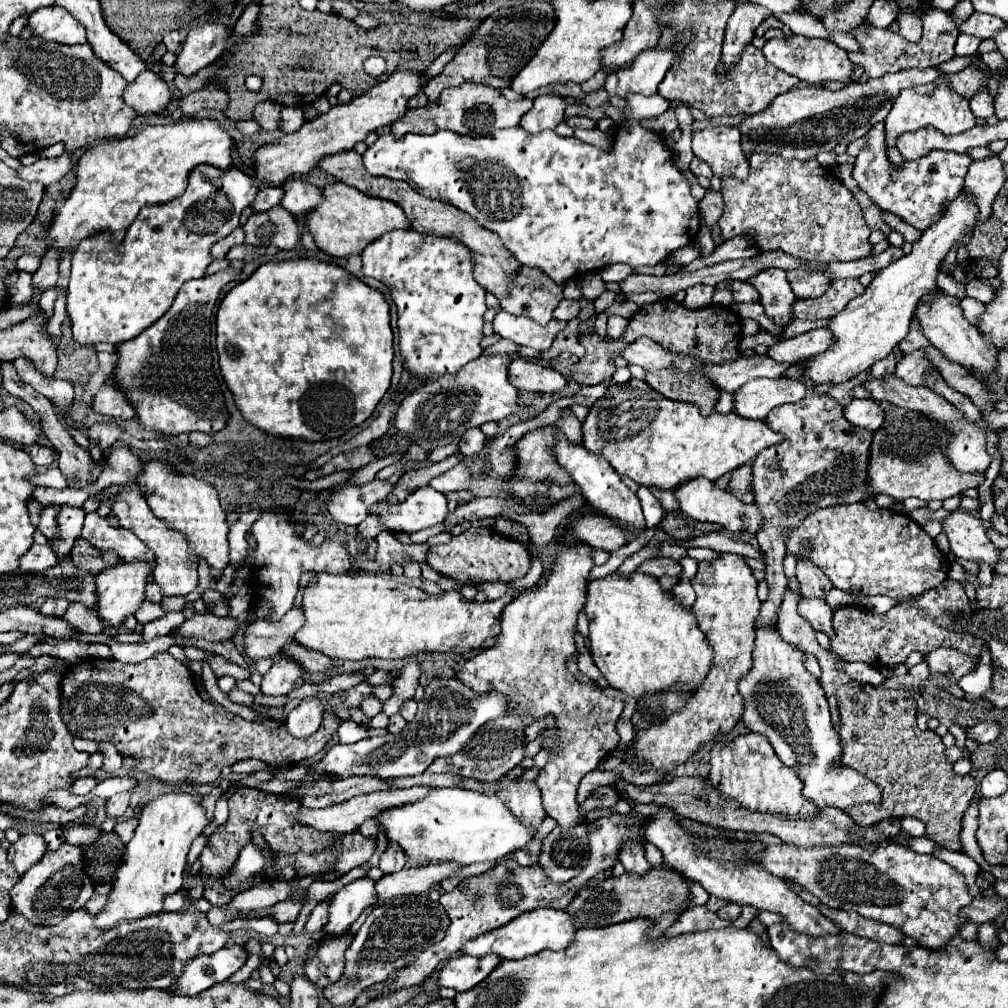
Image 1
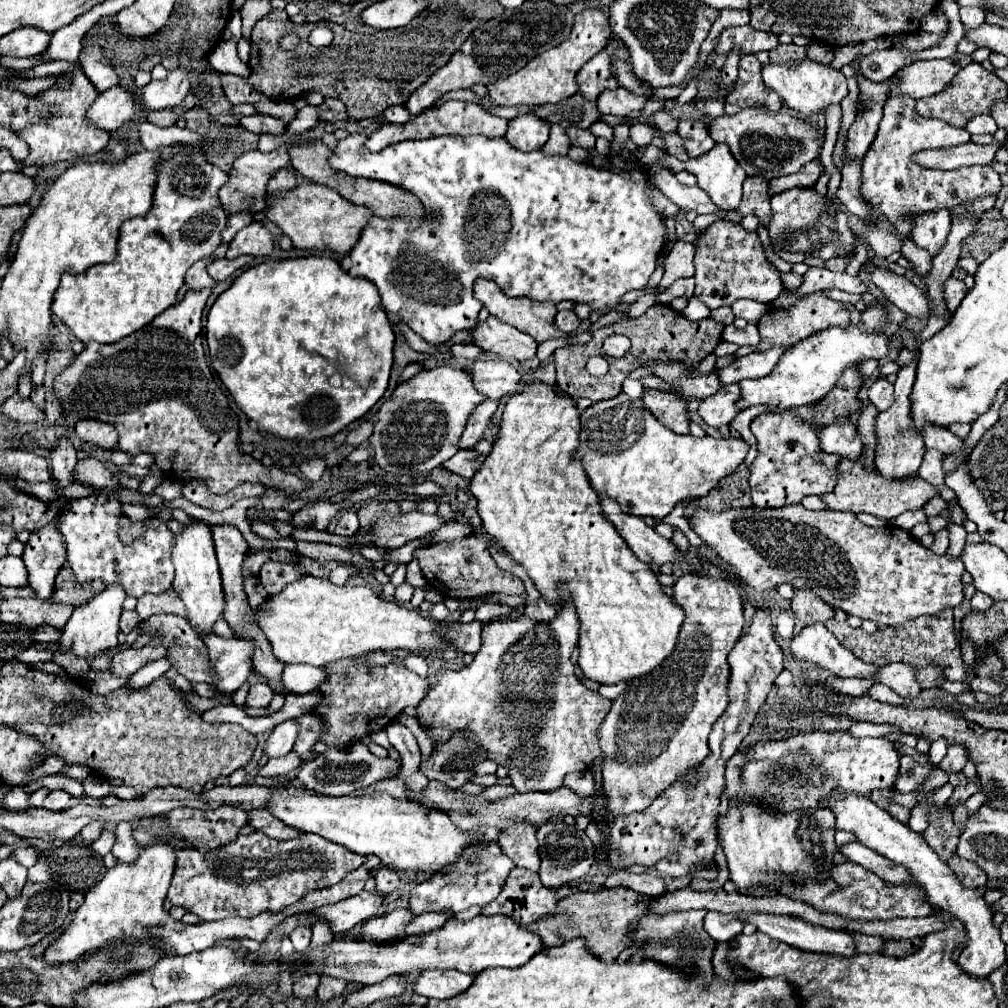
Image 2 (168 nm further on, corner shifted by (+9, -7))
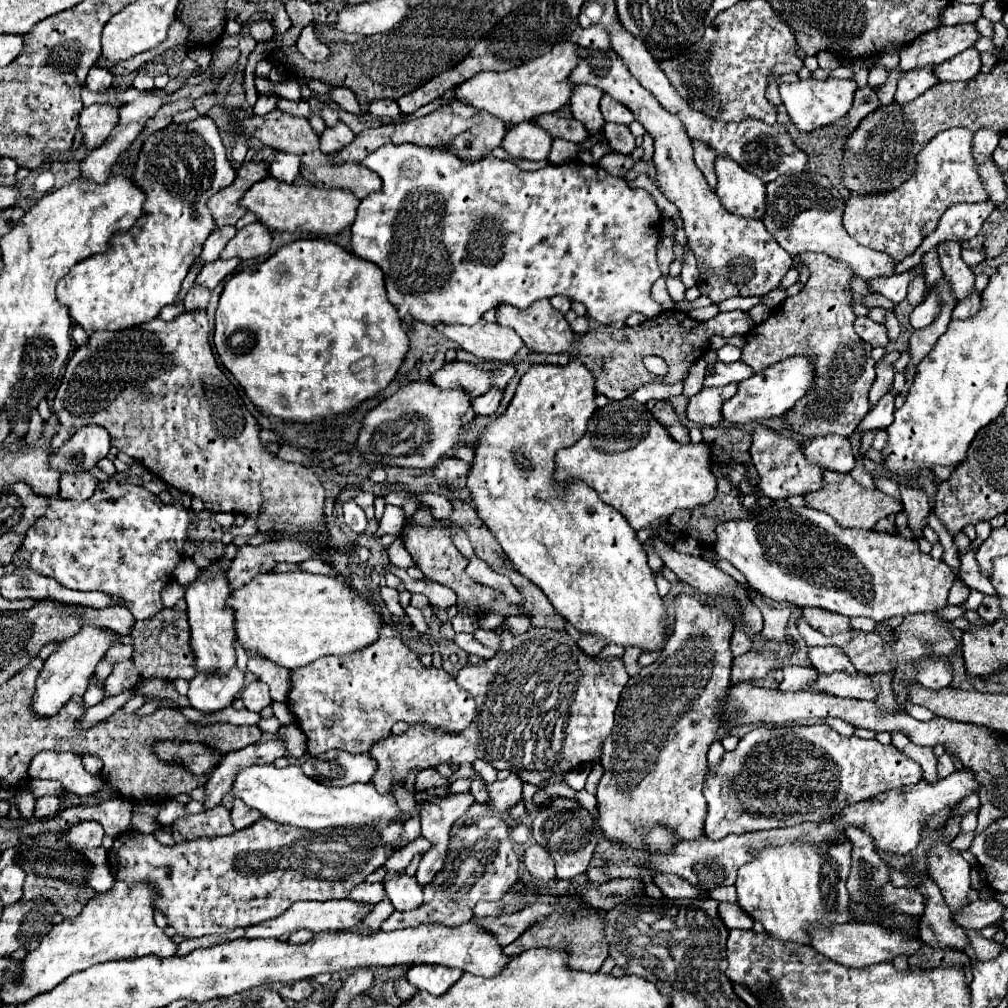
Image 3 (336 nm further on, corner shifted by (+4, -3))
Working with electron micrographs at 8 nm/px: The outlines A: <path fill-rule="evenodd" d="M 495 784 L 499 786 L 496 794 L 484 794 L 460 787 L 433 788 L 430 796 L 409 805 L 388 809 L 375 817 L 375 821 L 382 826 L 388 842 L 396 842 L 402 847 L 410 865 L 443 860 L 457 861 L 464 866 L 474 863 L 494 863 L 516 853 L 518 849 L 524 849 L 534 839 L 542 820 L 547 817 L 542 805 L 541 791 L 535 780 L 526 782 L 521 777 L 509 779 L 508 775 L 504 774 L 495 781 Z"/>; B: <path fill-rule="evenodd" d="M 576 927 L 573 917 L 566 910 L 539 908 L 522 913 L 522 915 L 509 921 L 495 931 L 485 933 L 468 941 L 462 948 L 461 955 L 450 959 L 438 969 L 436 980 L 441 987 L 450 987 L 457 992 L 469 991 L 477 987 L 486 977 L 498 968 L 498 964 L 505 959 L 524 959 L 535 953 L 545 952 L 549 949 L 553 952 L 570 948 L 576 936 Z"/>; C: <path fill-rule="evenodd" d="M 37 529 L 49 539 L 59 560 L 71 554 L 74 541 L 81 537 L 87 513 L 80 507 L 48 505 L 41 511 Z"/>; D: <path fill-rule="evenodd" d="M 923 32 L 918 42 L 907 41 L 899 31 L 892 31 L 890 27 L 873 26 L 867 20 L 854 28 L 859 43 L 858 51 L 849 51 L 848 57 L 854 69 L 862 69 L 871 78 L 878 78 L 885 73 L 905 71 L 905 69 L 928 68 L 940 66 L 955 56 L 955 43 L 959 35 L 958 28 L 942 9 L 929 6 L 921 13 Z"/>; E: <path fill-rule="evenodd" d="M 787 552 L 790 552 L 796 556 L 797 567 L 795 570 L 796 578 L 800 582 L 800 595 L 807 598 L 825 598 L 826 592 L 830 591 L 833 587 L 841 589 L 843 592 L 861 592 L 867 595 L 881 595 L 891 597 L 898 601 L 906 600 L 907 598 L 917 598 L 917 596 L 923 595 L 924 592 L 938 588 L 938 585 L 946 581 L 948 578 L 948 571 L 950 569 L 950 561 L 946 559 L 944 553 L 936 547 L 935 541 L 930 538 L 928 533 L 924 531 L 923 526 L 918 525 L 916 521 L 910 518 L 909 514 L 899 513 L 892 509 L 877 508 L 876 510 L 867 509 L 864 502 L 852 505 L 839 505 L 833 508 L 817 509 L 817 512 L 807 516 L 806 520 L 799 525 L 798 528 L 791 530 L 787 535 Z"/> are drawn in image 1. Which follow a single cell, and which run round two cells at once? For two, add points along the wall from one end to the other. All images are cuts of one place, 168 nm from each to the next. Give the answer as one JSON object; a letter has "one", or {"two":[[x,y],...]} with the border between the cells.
{"A":{"two":[[494,794],[515,813],[535,831]]},"B":{"two":[[461,954],[479,956],[494,952],[502,959]]},"C":{"two":[[61,505],[56,518],[57,538],[49,541]]},"D":"one","E":{"two":[[797,560],[802,557],[808,557],[833,586]]}}

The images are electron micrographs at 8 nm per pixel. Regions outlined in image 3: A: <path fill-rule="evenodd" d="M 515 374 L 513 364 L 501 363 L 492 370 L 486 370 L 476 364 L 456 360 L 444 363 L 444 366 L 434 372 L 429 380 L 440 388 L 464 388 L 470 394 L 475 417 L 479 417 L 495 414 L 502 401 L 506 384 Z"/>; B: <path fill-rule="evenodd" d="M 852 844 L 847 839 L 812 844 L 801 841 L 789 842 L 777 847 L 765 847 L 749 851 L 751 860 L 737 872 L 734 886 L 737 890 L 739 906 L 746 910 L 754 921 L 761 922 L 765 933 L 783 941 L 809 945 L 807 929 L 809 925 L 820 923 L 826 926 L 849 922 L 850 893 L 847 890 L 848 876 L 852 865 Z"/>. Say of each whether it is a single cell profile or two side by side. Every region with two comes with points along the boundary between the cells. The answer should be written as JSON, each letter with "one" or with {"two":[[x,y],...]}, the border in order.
{"A":{"two":[[502,391],[492,388],[471,399]]},"B":"one"}

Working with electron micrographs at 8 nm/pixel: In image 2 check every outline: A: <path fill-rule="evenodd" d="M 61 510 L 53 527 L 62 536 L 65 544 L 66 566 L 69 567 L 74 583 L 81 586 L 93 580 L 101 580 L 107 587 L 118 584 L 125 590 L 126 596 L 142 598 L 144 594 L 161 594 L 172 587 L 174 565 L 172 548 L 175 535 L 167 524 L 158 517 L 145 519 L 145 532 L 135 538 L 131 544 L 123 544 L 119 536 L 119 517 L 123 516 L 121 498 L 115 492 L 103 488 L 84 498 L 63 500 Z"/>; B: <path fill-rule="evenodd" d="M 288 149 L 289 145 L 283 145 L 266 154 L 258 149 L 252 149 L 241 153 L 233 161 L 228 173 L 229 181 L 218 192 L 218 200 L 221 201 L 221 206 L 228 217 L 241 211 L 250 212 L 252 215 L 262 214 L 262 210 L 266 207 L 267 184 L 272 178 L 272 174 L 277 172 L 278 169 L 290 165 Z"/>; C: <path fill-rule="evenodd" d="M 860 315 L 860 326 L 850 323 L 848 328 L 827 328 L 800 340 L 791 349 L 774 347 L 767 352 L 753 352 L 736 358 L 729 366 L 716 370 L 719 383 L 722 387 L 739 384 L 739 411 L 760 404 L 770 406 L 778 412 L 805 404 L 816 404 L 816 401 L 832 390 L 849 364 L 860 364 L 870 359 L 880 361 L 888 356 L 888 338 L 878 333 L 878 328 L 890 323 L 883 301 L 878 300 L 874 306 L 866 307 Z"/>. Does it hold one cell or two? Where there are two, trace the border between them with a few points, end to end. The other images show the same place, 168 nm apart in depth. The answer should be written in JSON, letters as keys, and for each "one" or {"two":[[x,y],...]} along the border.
{"A":"one","B":"one","C":{"two":[[787,349],[767,373],[760,377],[742,379],[738,383]]}}

